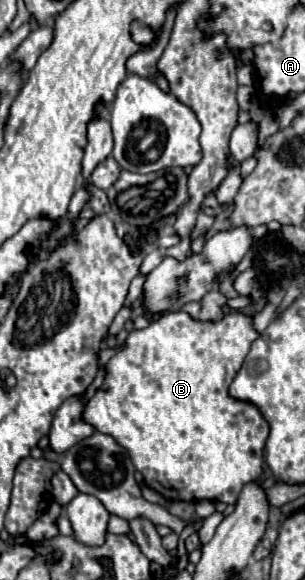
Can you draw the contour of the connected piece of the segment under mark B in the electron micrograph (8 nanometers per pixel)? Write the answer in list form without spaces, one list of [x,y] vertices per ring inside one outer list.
[[[186,312],[162,314],[146,328],[128,332],[122,350],[106,364],[102,388],[84,404],[82,420],[126,448],[134,468],[144,476],[144,482],[164,500],[236,504],[242,486],[262,476],[264,442],[270,432],[254,404],[228,396],[228,386],[256,338],[258,332],[252,326],[252,318],[242,312],[224,312],[216,322],[194,320]]]

